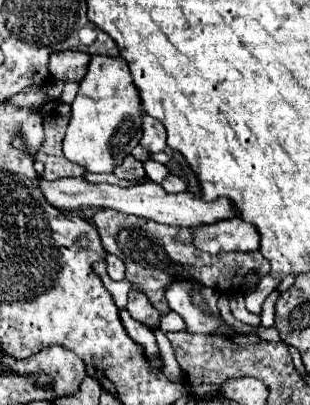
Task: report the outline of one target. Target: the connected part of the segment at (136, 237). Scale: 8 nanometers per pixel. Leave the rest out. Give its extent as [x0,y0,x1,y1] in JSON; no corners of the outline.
[94,209,270,313]

